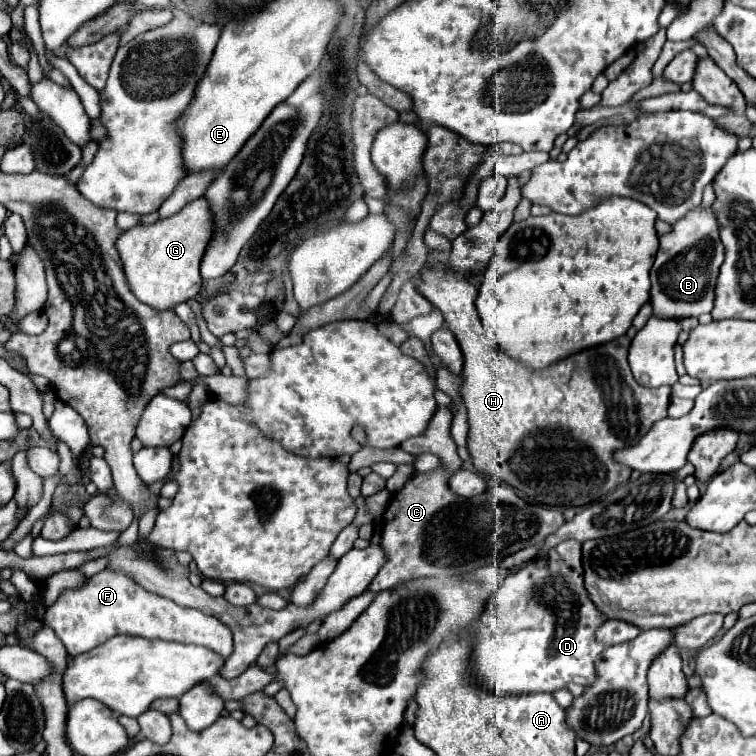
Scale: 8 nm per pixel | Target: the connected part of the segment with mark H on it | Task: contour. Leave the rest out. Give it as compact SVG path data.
M444 265L428 269L420 275L420 293L442 311L448 329L456 335L464 353L464 387L462 397L468 409L468 451L472 455L474 469L494 479L496 483L508 483L524 495L532 497L540 505L556 507L582 507L598 501L618 485L626 483L632 475L630 469L614 461L618 449L636 445L638 439L648 433L654 421L666 417L670 405L670 387L648 389L632 379L626 353L630 339L626 335L580 351L564 361L550 365L544 371L530 371L502 353L500 347L488 347L486 331L476 311L476 277L464 277L446 271Z

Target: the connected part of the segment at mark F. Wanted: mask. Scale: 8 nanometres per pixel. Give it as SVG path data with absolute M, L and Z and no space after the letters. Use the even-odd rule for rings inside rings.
M108 569L88 577L78 589L66 589L56 603L46 609L44 623L62 639L66 651L74 657L106 643L114 635L194 643L220 653L224 659L232 653L232 631L222 621L198 609L180 607L166 597L142 589L130 577Z

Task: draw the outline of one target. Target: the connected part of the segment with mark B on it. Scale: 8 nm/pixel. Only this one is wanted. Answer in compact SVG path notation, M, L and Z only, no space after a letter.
M712 207L692 209L682 221L672 225L672 231L658 235L658 253L650 271L654 317L684 319L712 311L718 269L724 261L724 245L718 235L718 221Z

